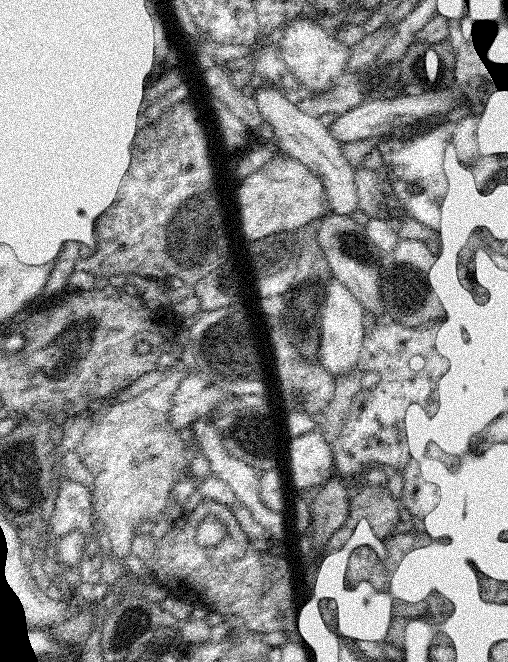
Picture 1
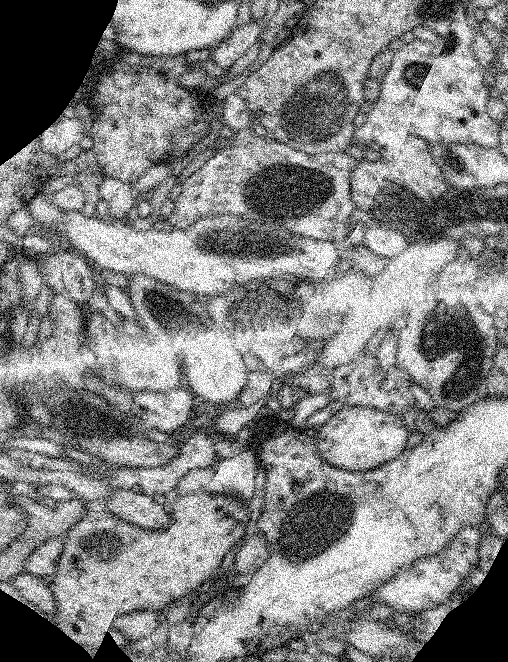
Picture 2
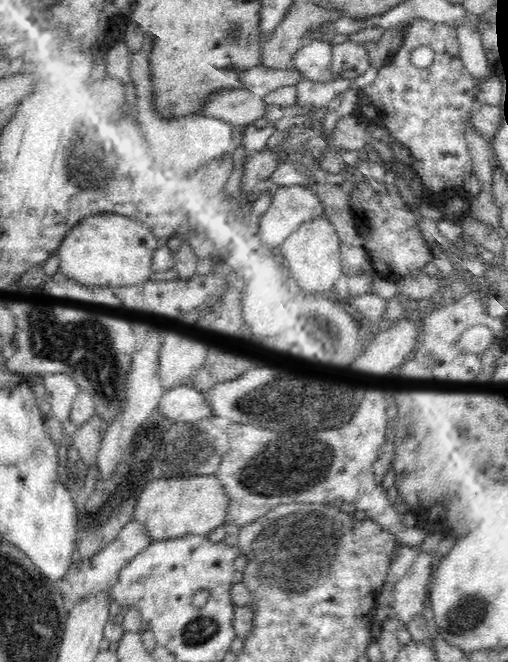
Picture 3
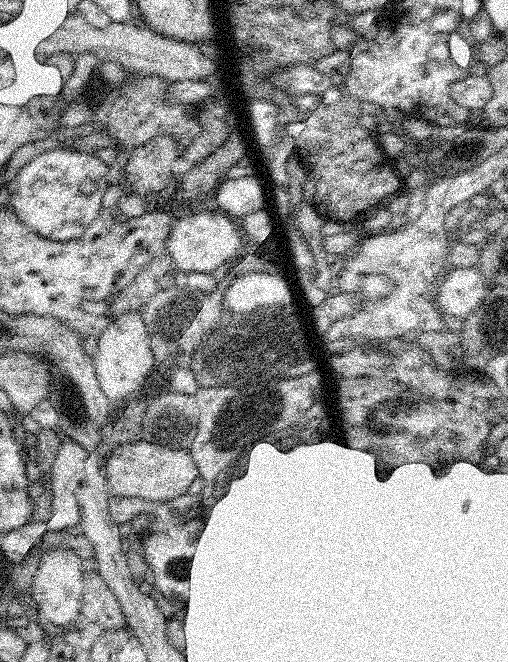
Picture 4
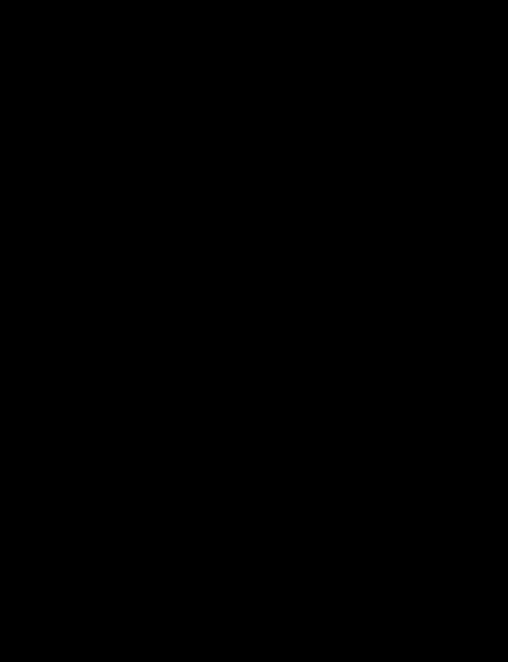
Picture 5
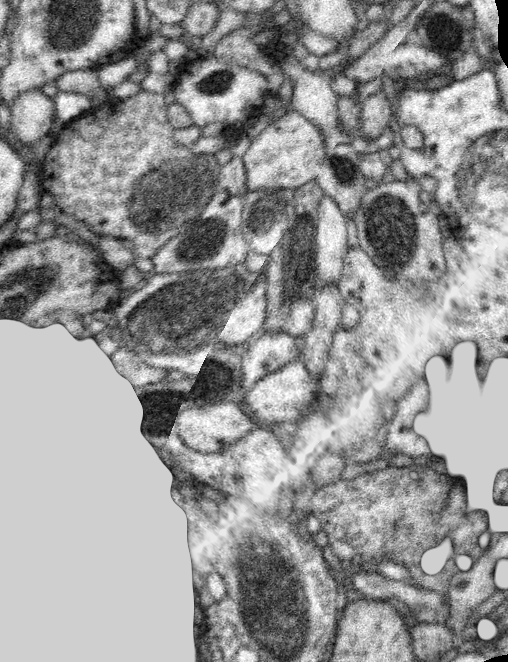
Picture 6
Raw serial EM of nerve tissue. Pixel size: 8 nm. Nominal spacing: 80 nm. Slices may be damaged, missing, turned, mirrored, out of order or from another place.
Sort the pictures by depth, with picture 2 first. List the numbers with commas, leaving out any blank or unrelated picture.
2, 3, 4, 1, 6

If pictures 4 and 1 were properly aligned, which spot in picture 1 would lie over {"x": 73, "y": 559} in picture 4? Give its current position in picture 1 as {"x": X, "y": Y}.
{"x": 310, "y": 93}

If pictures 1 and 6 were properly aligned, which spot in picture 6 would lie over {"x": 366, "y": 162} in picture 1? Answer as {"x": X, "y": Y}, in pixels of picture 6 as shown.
{"x": 378, "y": 104}

